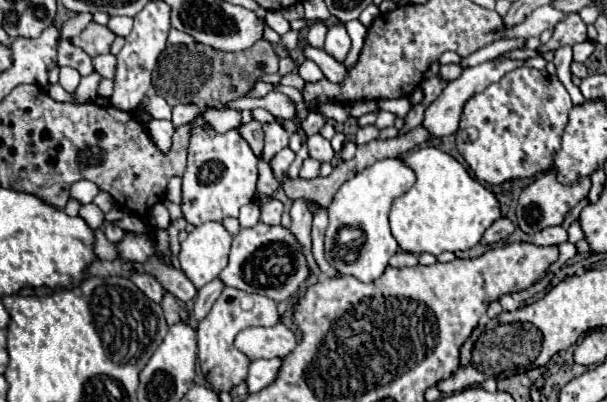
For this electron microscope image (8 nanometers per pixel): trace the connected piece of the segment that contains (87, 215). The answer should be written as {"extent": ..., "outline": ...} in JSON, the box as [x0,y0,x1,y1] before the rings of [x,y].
{"extent":[79,203,103,229],"outline":[[[93,203],[83,205],[79,211],[79,217],[91,227],[91,229],[99,229],[103,225],[103,211],[99,207],[95,207]]]}

